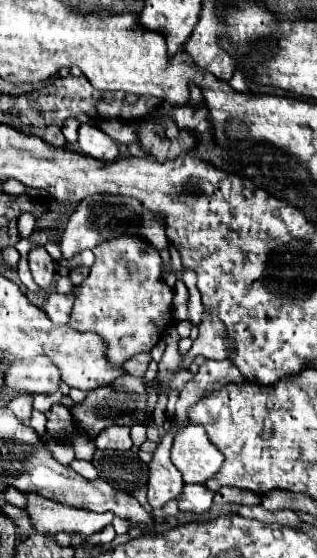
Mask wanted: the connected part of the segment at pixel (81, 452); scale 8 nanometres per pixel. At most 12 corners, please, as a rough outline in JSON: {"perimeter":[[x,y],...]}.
{"perimeter":[[85,437],[75,441],[75,459],[91,461],[95,443]]}

